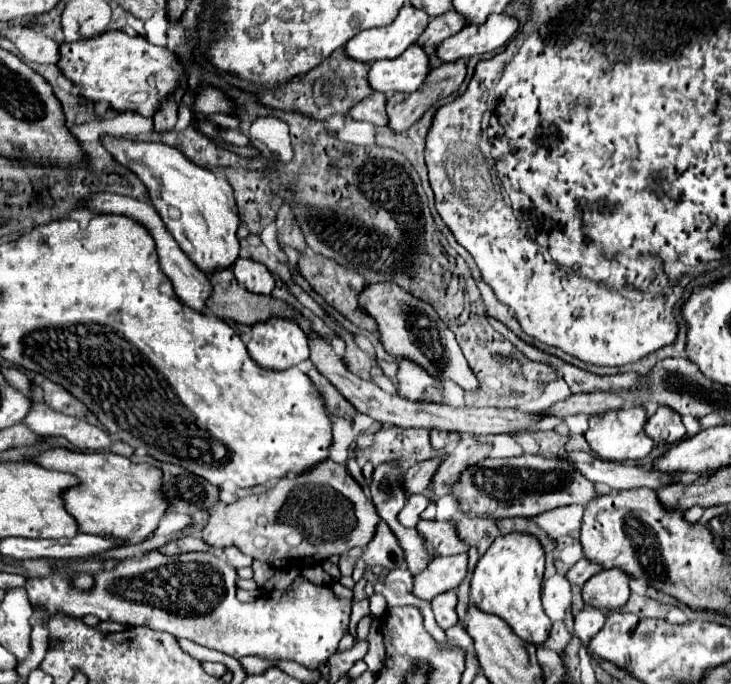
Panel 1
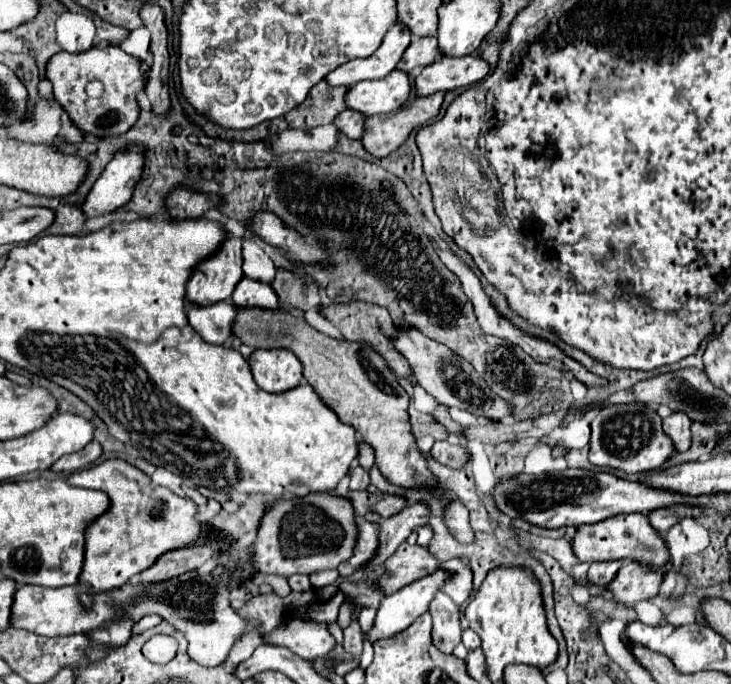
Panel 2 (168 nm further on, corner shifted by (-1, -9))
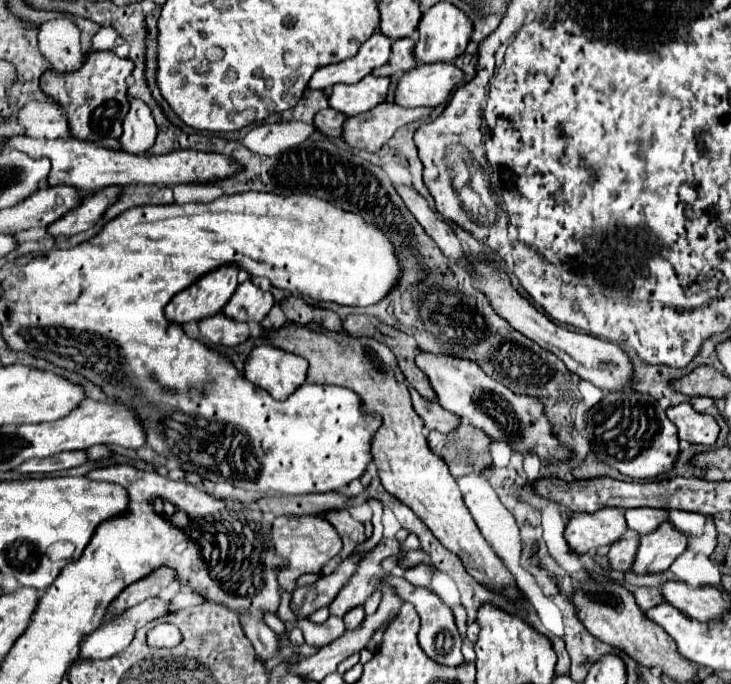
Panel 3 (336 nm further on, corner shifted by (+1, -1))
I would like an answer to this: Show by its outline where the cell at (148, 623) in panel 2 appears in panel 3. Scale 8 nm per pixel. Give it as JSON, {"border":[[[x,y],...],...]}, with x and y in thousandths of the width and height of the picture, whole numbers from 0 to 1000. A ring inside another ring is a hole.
{"border":[[[245,865],[234,879],[238,892],[245,892],[259,886],[274,885],[285,880],[276,870],[263,865]]]}

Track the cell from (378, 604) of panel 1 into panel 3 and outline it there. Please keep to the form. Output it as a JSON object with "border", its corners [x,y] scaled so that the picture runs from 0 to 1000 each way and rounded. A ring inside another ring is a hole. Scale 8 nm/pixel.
{"border":[[[488,887],[483,893],[477,893],[469,902],[473,920],[483,921],[491,917],[499,904],[499,895],[497,887]]]}

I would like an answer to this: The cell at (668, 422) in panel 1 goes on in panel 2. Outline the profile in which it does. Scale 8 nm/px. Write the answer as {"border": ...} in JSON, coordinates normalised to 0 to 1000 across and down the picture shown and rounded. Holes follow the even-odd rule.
{"border":[[[921,604],[907,613],[907,630],[918,639],[923,659],[940,659],[945,651],[945,613],[937,604]]]}

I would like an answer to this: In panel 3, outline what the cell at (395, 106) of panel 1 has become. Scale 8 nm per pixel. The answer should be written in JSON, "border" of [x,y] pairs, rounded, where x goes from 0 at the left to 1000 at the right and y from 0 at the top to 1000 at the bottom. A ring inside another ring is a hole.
{"border":[[[518,151],[497,168],[477,171],[469,180],[466,200],[477,215],[513,224],[546,186],[584,171],[584,165],[590,165],[590,159],[551,159],[540,151]]]}

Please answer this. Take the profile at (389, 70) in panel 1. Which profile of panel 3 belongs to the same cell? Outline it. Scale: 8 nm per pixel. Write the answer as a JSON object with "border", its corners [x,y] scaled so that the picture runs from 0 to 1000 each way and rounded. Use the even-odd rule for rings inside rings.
{"border":[[[502,110],[486,124],[458,124],[450,139],[450,156],[480,171],[527,148],[532,133],[529,113]]]}

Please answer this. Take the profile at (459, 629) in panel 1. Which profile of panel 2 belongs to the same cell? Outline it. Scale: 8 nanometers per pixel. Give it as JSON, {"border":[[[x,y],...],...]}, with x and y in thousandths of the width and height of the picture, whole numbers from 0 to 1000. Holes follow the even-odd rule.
{"border":[[[636,920],[633,923],[633,943],[639,946],[639,952],[647,952],[647,949],[658,946],[658,934],[653,931],[653,925],[647,920]]]}

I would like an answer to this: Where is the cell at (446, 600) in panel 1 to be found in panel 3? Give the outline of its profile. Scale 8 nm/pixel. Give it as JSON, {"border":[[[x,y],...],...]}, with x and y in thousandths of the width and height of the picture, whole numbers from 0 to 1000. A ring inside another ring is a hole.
{"border":[[[532,839],[524,846],[524,854],[539,860],[543,870],[551,876],[551,879],[560,879],[568,885],[570,896],[573,896],[573,905],[576,905],[576,920],[573,920],[573,946],[581,952],[584,961],[590,961],[595,969],[601,972],[611,972],[611,975],[625,975],[633,969],[633,955],[631,955],[631,943],[633,943],[633,934],[625,923],[625,914],[622,914],[622,905],[620,905],[620,896],[617,890],[587,861],[579,861],[579,858],[565,858],[560,849],[554,849],[546,839]]]}

